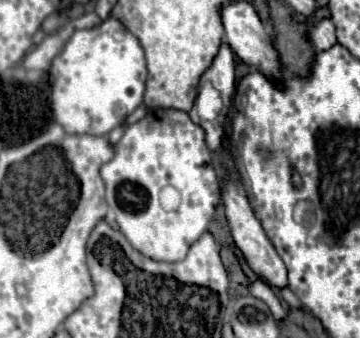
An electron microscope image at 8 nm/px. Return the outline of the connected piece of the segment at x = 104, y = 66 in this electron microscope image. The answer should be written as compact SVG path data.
M109 16L97 28L75 30L69 42L65 44L63 52L53 60L49 68L49 76L51 76L49 82L51 82L53 120L59 122L69 134L105 136L143 102L147 68L145 68L145 56L139 40L133 34L129 34L119 20Z

